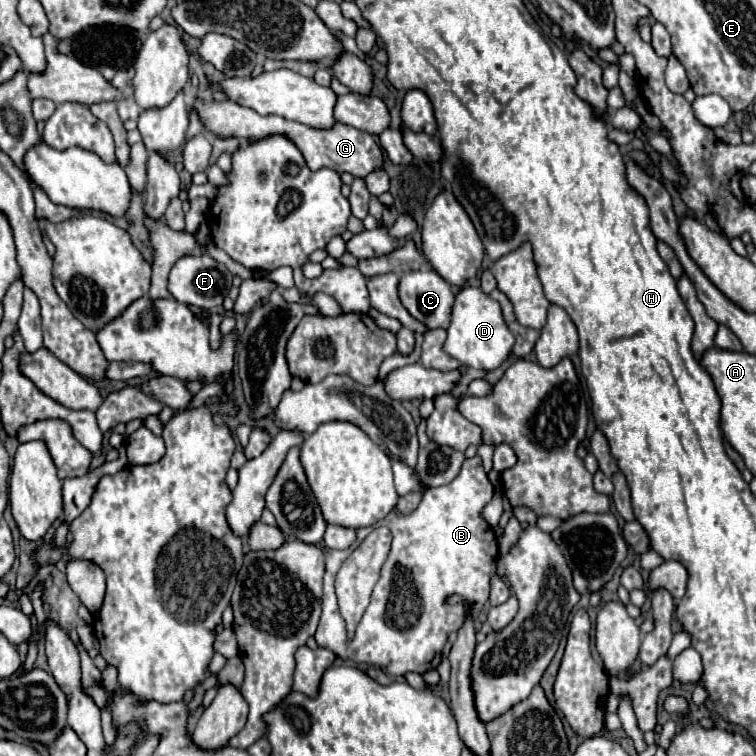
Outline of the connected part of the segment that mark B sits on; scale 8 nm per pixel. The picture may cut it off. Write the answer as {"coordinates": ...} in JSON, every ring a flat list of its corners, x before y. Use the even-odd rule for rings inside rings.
{"coordinates":[[473,456,465,460,459,476,455,476,451,484,425,490,417,510,411,514,397,514,391,510,375,524,391,530,391,552,381,568,365,616,351,640,347,638,345,620,337,608,333,582,343,560,347,560,373,528,357,530,357,544,347,550,327,550,323,612,315,632,317,644,343,660,379,666,391,676,403,676,407,672,425,674,427,670,437,668,449,632,459,630,465,620,465,606,449,604,447,598,459,594,467,602,473,602,477,610,481,610,489,598,489,580,495,574,499,546,495,530,481,518,481,508,491,498,493,484,483,470,481,458]]}

